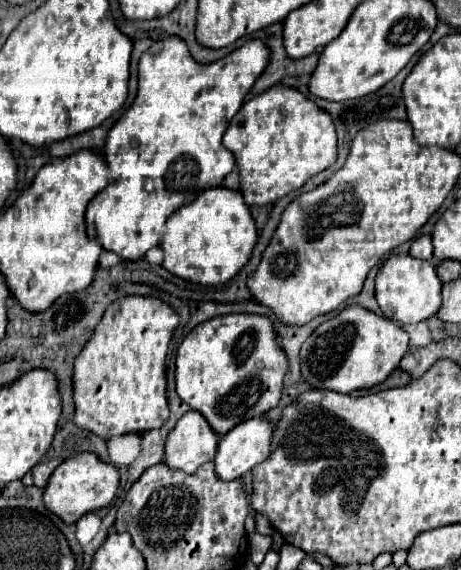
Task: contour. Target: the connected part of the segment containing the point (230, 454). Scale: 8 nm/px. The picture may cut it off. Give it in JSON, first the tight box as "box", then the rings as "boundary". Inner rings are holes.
{"box":[215,416,273,480],"boundary":[[[259,416],[241,422],[219,440],[215,472],[221,480],[237,480],[253,466],[269,458],[273,440],[273,422]]]}

